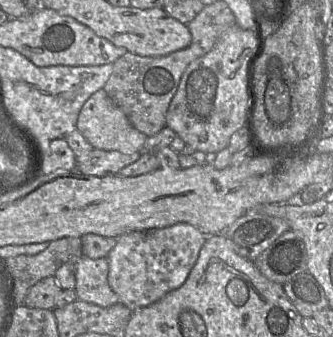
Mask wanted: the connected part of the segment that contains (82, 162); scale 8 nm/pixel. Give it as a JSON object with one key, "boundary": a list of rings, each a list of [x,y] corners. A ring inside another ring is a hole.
{"boundary":[[[92,148],[85,159],[76,159],[75,170],[81,174],[97,177],[116,175],[122,168],[137,161],[140,155],[141,152],[121,153]]]}

